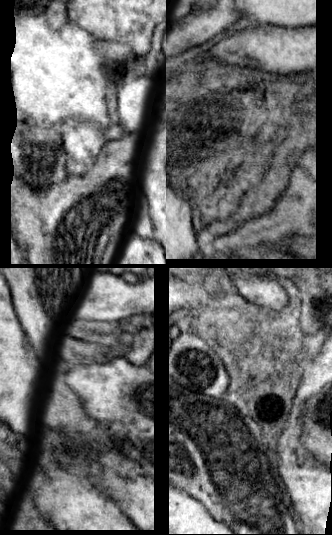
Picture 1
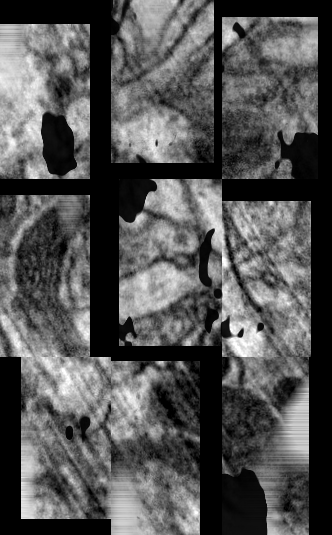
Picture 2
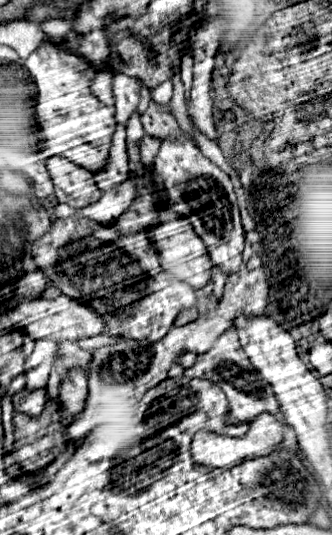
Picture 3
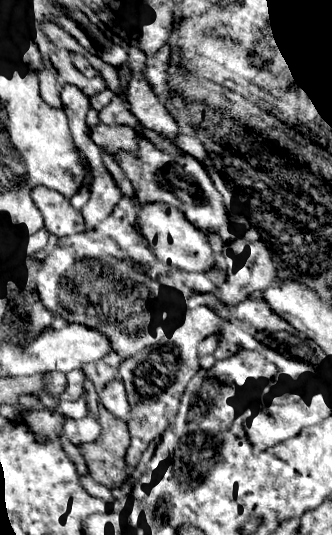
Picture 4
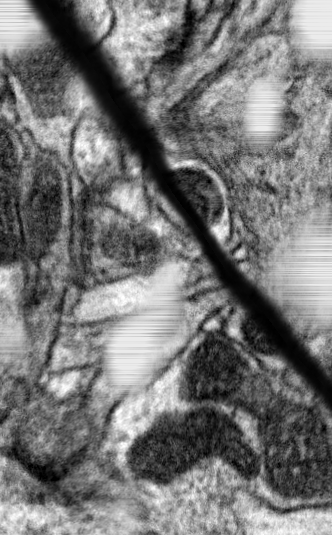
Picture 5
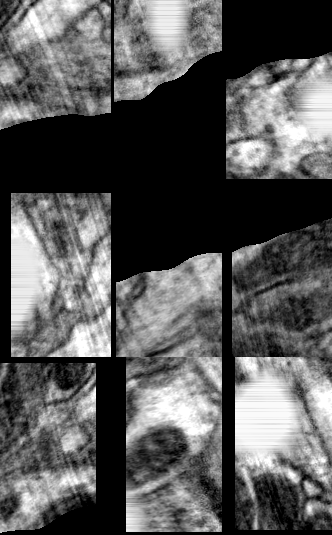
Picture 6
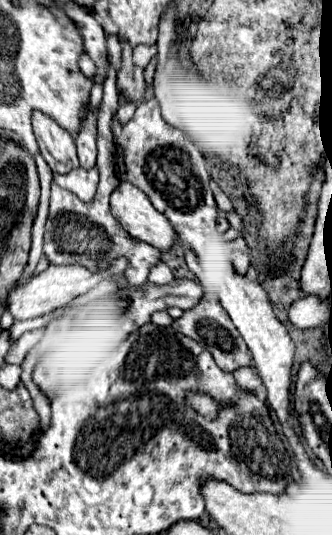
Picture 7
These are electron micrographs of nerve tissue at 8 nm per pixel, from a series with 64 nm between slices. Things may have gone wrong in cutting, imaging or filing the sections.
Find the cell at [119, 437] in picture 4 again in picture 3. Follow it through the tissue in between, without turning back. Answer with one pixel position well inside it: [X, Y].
[37, 442]

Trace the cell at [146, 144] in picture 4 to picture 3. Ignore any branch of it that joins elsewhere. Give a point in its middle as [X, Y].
[187, 181]

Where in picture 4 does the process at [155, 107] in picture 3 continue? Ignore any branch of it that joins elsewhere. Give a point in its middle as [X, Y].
[113, 139]

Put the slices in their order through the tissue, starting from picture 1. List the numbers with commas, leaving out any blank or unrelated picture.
1, 2, 6, 5, 7, 3, 4

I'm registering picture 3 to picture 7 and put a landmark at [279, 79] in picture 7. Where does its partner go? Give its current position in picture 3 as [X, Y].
[305, 116]

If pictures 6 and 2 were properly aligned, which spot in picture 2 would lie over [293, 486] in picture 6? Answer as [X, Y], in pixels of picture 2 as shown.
[159, 377]

